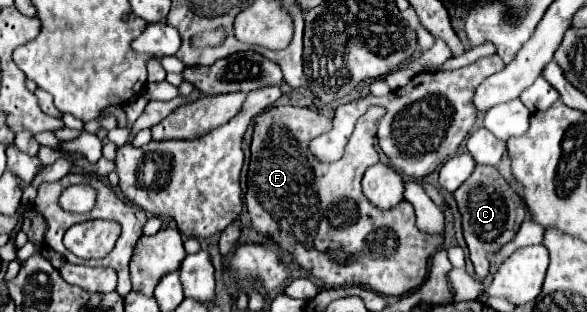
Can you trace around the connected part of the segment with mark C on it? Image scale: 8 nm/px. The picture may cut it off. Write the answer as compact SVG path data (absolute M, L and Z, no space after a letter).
M478 164L474 168L472 176L464 182L464 186L460 186L454 192L454 198L456 198L458 210L462 214L464 240L466 240L468 250L470 250L470 260L476 268L476 274L480 278L486 278L488 266L490 266L488 258L486 258L488 252L502 248L506 242L510 242L516 236L516 232L526 216L524 206L522 206L518 194L498 174L498 170L492 166L482 166L482 164Z

